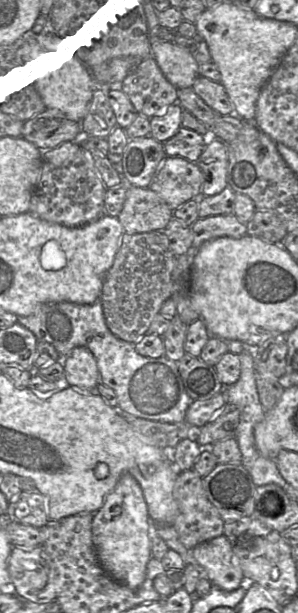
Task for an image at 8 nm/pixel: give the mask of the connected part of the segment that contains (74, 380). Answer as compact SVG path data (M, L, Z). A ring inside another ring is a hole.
M75 347L62 359L64 376L70 387L82 392L95 391L100 383L96 359L86 347Z

